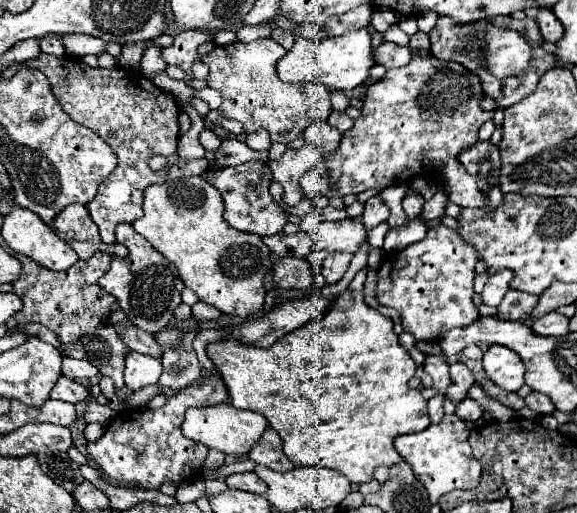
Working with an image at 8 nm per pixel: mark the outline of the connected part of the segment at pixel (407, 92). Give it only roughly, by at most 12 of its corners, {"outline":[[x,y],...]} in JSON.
{"outline":[[431,54],[367,88],[327,156],[344,205],[441,166],[483,208],[457,160],[495,111],[481,80]]}

